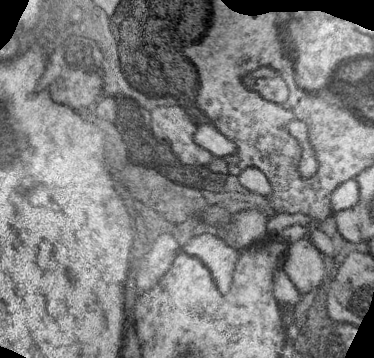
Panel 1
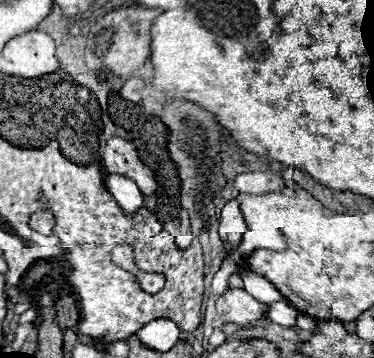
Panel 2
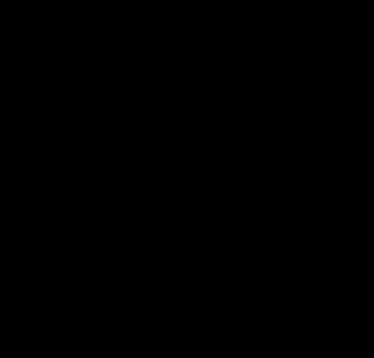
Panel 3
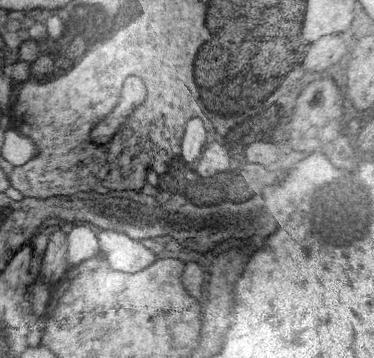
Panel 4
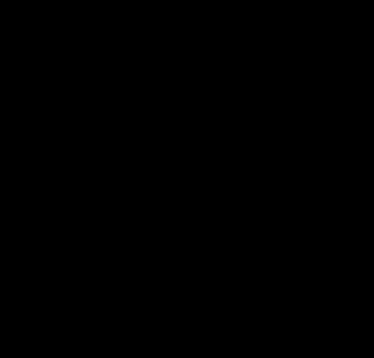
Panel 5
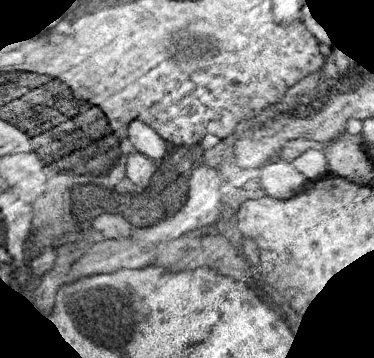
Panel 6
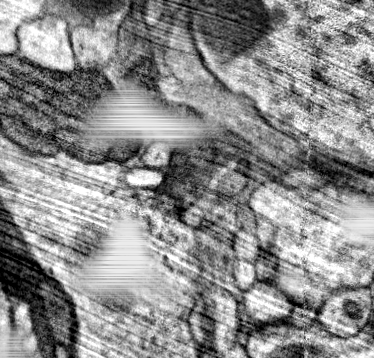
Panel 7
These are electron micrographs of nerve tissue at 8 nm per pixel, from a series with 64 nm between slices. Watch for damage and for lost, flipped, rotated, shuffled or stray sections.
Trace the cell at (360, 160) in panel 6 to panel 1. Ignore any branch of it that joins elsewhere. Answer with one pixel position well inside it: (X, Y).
(304, 266)

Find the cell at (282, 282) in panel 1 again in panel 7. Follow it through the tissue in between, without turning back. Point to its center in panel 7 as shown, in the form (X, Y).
(244, 275)

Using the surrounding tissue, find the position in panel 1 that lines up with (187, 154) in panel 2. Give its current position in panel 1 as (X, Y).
(153, 183)

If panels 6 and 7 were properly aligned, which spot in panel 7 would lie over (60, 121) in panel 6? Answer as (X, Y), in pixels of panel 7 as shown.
(73, 119)

